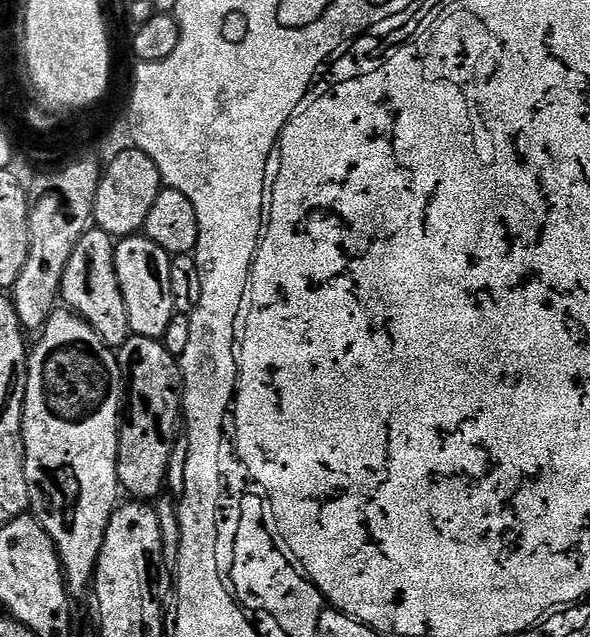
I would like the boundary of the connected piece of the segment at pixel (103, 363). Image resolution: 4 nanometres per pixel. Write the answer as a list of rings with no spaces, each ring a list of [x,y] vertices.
[[[56,308],[49,320],[38,331],[39,338],[30,347],[27,355],[27,387],[25,388],[25,400],[23,401],[23,455],[25,456],[25,480],[29,484],[29,496],[31,504],[30,513],[43,525],[45,532],[53,540],[53,544],[59,550],[59,559],[63,565],[63,577],[67,580],[68,591],[72,595],[88,593],[95,577],[95,565],[99,562],[101,544],[105,540],[107,525],[111,519],[111,513],[117,509],[120,501],[121,487],[117,476],[117,456],[119,455],[119,427],[121,425],[121,411],[125,406],[125,383],[123,373],[119,367],[119,360],[116,351],[97,336],[97,332],[91,325],[80,318],[70,308]]]

